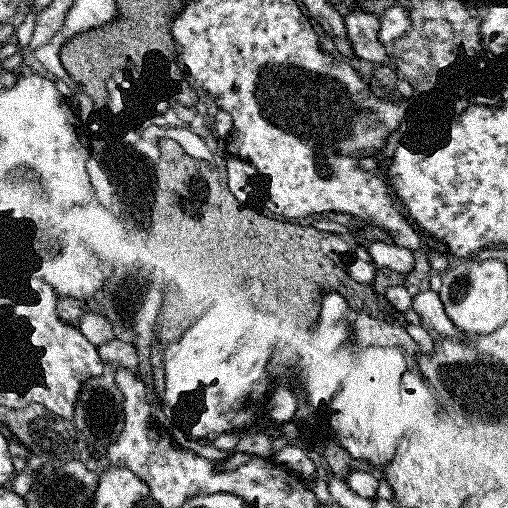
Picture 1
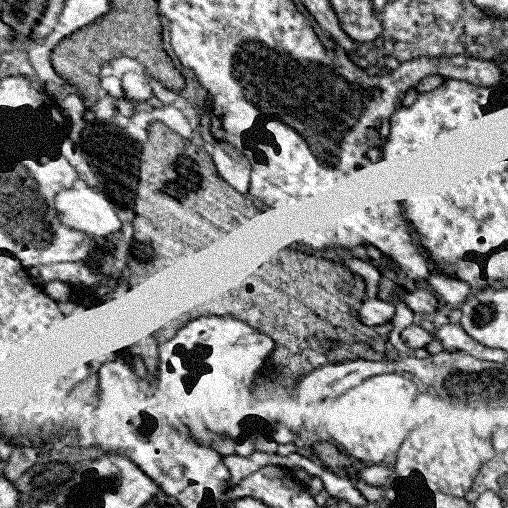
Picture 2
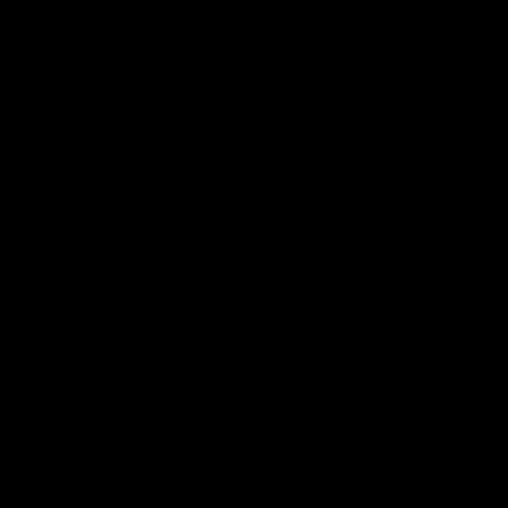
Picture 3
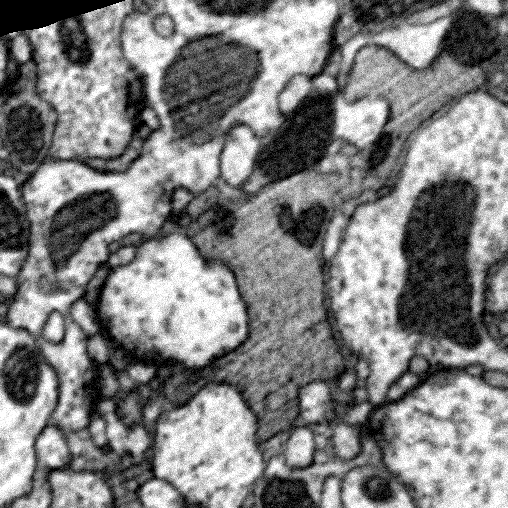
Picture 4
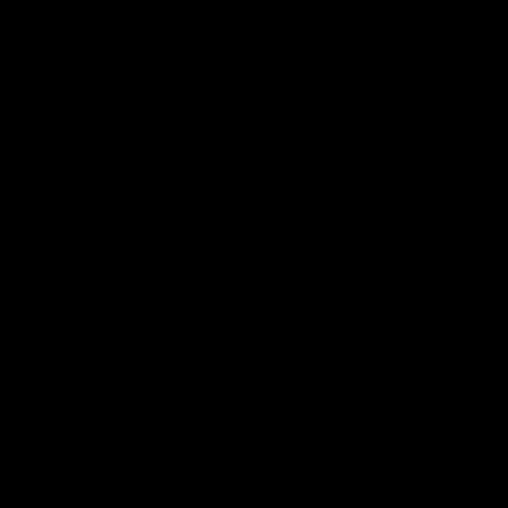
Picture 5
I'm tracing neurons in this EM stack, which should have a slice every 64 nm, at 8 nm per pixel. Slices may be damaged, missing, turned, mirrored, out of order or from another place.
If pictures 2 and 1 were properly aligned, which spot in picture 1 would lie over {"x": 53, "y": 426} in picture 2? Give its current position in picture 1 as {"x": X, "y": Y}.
{"x": 63, "y": 439}

